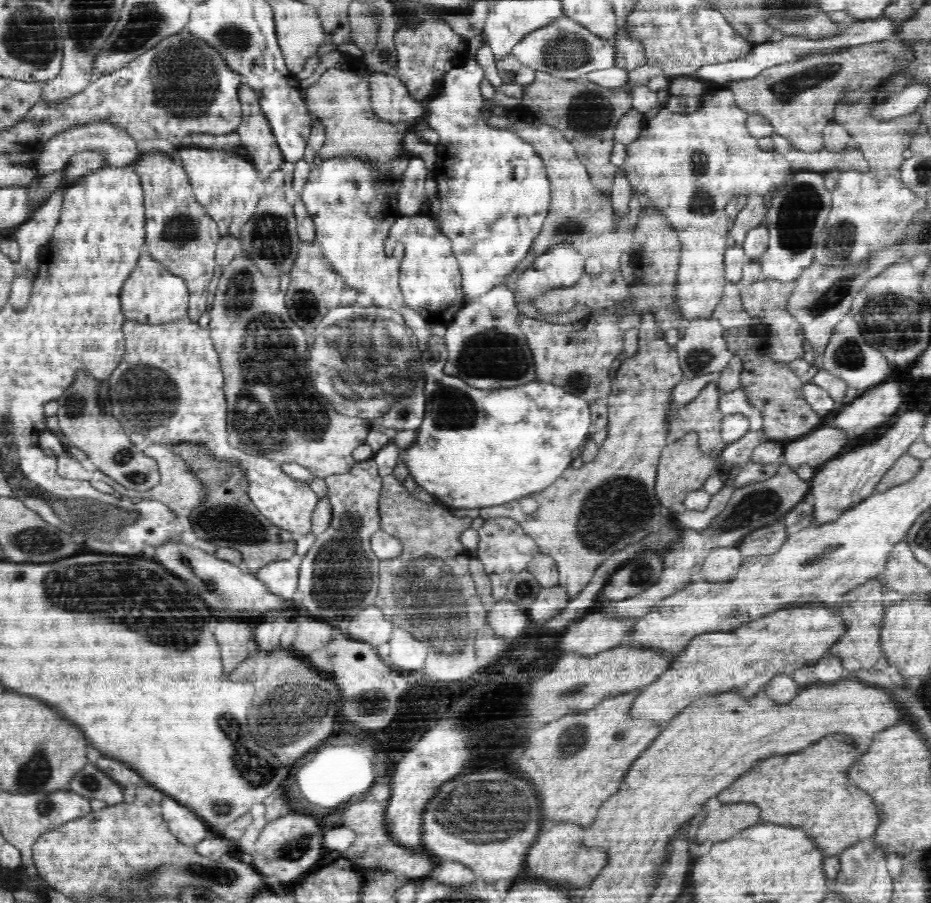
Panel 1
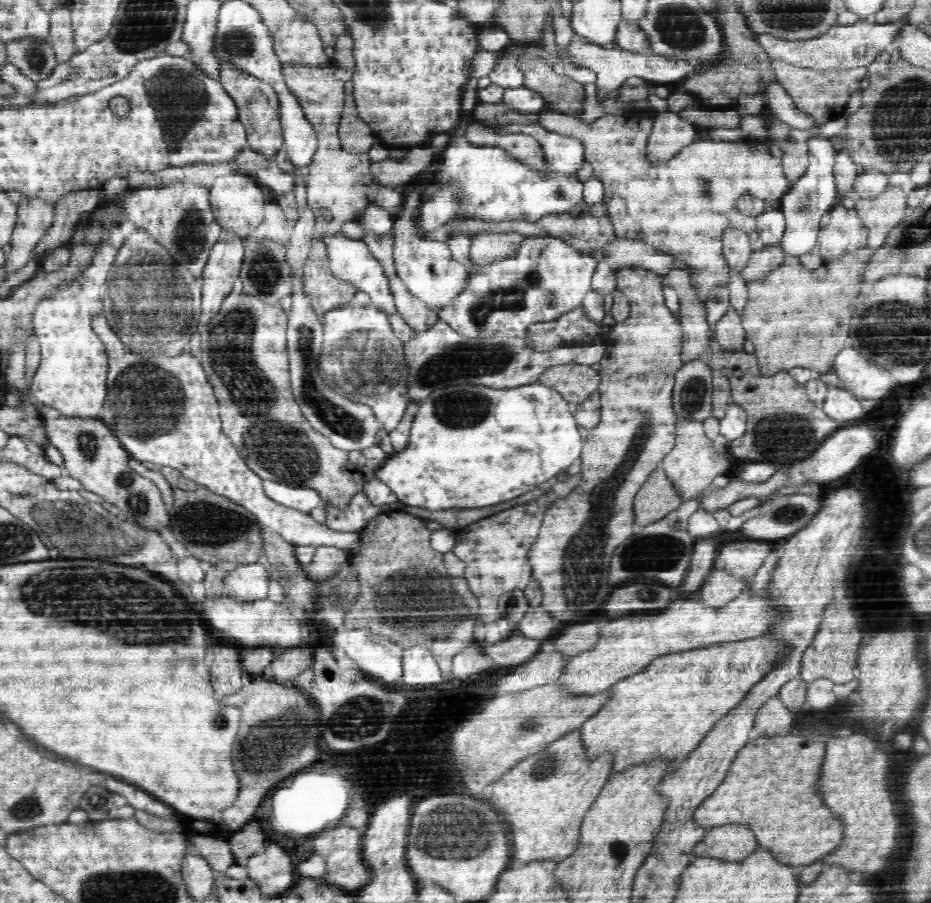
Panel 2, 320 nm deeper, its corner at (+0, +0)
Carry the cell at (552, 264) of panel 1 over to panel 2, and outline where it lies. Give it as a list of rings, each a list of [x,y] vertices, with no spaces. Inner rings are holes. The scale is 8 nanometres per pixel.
[[[526,237],[522,248],[512,257],[492,265],[481,265],[477,273],[469,273],[469,285],[451,305],[437,313],[454,330],[472,338],[492,334],[494,330],[524,337],[533,322],[552,320],[583,304],[596,264],[590,254],[577,251],[558,237]]]

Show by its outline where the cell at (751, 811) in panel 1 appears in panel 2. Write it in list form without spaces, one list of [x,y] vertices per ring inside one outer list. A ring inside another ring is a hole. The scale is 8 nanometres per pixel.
[[[730,822],[709,828],[704,839],[694,846],[693,853],[697,857],[726,858],[742,860],[754,848],[760,846],[752,826]]]

